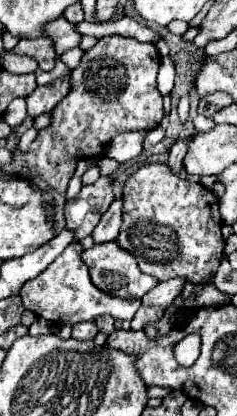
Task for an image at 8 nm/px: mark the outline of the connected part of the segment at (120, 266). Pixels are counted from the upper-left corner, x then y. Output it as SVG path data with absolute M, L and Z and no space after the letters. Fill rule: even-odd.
M110 241L110 243L100 243L100 245L94 245L90 249L86 249L82 253L82 261L86 263L88 271L90 271L90 279L92 283L104 291L104 293L110 293L114 297L130 297L132 299L142 299L152 287L158 285L158 281L154 281L154 277L150 275L144 275L134 257L130 257L130 253L122 253L122 249L118 249L118 243L116 241Z

